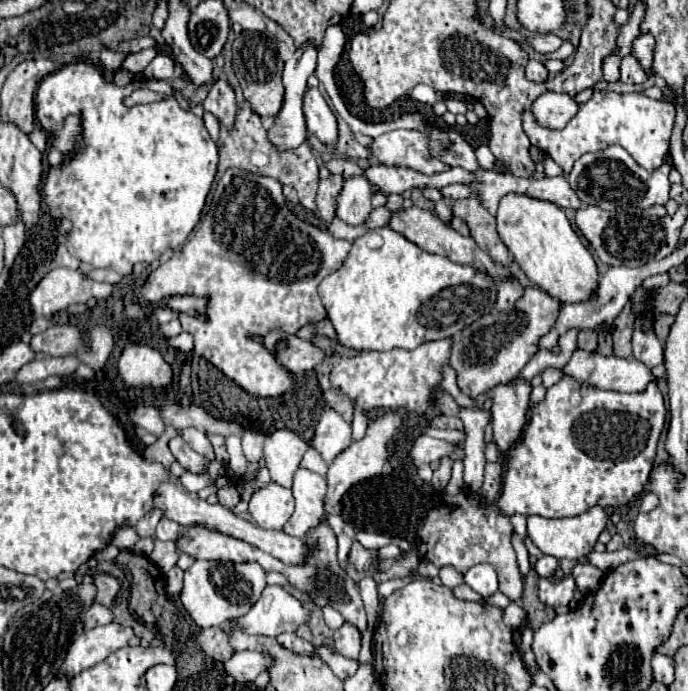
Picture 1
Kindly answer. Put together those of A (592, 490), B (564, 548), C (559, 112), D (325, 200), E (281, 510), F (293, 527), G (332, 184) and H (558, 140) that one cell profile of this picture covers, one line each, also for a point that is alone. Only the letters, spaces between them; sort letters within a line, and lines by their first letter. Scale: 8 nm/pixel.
A
B
C
D G
E
F
H

